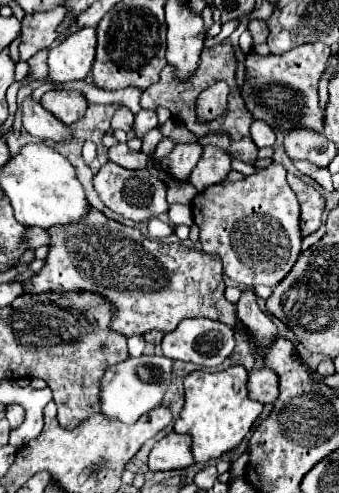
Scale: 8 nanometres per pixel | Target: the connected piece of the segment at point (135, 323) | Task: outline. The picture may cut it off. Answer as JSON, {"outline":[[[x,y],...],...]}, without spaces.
{"outline":[[[91,209],[87,221],[79,225],[55,225],[49,229],[51,251],[45,267],[25,281],[25,291],[95,291],[117,305],[113,329],[125,337],[147,331],[173,331],[187,317],[207,317],[235,327],[235,305],[223,295],[221,261],[215,255],[185,247],[183,243],[161,243],[143,237],[137,229],[107,219]]]}

